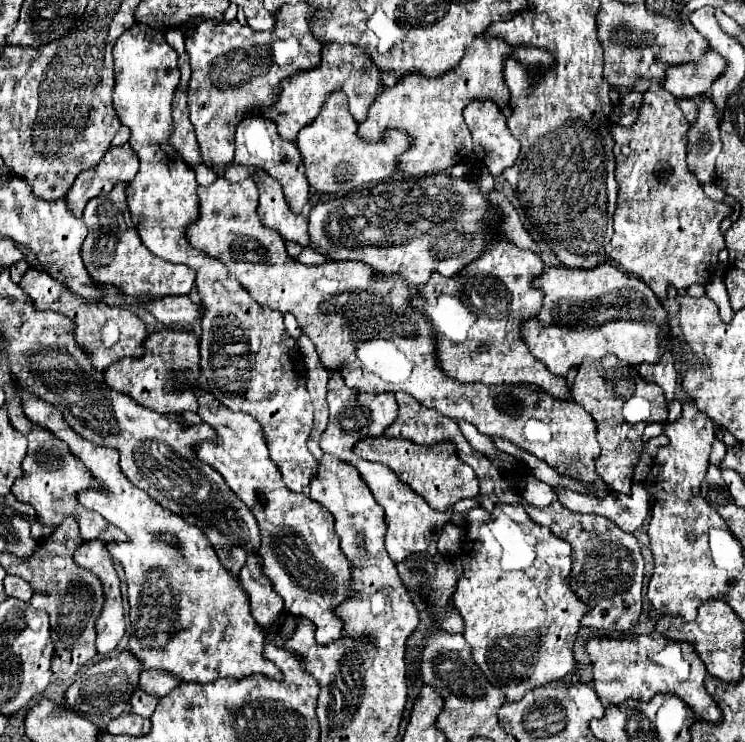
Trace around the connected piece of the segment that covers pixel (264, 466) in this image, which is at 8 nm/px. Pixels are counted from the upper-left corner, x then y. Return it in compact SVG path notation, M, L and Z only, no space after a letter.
M197 392L197 396L199 396L197 398L199 400L199 416L203 418L203 422L211 424L217 432L215 440L205 440L205 442L197 444L197 450L195 450L197 458L201 462L213 466L225 478L227 486L255 514L255 518L259 522L259 530L261 530L261 540L263 540L261 548L259 548L259 556L263 558L263 574L271 580L275 592L285 600L285 610L295 614L295 616L305 616L307 620L311 620L317 626L317 630L315 630L317 644L329 644L333 640L345 638L347 634L343 634L343 620L337 618L335 608L341 602L345 602L345 598L349 598L353 594L353 590L351 590L353 564L347 560L347 556L339 548L339 540L337 540L337 534L333 530L333 516L321 504L313 502L309 496L291 492L283 484L279 468L269 458L261 426L257 424L257 420L253 420L253 416L225 408L209 392Z

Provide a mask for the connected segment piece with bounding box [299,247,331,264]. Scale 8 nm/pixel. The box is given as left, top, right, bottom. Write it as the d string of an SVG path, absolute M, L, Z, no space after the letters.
M310 247L304 248L304 256L299 257L301 264L325 264L331 260L325 260L325 256L321 256L319 252L313 252Z

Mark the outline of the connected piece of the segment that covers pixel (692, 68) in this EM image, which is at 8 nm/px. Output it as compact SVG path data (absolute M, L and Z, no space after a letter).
M707 52L699 64L683 64L667 68L665 82L661 84L675 98L697 98L709 92L711 84L725 72L725 60L717 52Z

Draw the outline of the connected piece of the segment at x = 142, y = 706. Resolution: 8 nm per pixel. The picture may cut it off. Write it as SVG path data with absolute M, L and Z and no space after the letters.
M135 690L135 692L131 694L131 698L129 698L129 712L139 714L139 716L143 716L143 718L149 718L149 716L153 714L157 702L159 702L159 700L157 700L155 696L149 696L149 694L145 694L145 692Z

